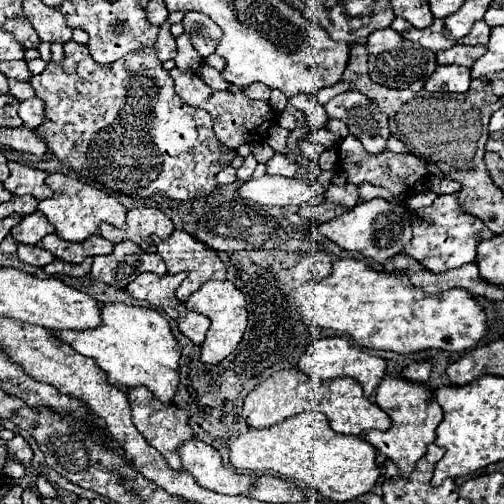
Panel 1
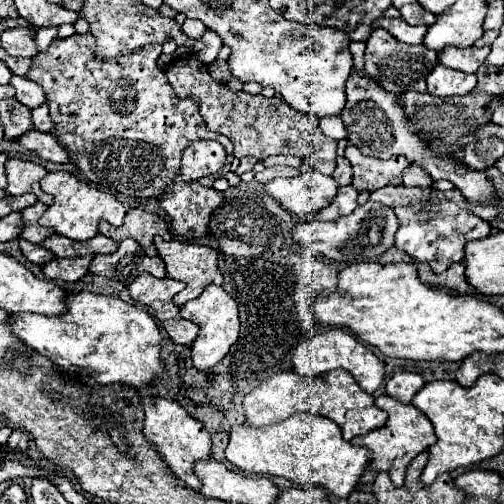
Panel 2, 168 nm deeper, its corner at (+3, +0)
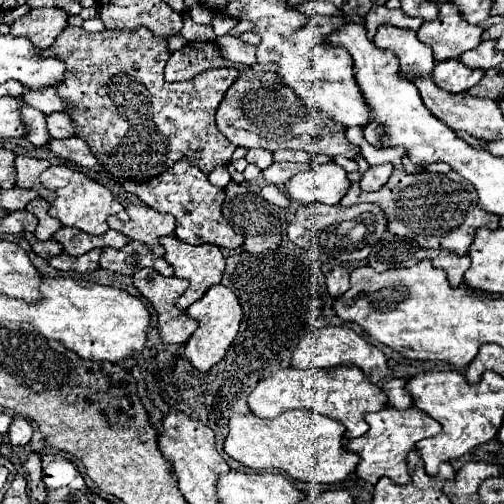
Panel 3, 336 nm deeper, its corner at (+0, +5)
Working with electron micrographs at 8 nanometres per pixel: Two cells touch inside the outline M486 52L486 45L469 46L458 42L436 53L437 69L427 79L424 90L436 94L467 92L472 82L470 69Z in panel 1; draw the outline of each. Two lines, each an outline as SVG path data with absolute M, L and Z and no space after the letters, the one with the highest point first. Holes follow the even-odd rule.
M458 42L451 45L448 50L436 53L436 61L437 65L455 64L471 69L476 60L483 57L486 52L486 45L469 46Z
M455 64L437 65L435 72L427 79L424 90L436 94L458 94L467 92L471 82L470 68Z

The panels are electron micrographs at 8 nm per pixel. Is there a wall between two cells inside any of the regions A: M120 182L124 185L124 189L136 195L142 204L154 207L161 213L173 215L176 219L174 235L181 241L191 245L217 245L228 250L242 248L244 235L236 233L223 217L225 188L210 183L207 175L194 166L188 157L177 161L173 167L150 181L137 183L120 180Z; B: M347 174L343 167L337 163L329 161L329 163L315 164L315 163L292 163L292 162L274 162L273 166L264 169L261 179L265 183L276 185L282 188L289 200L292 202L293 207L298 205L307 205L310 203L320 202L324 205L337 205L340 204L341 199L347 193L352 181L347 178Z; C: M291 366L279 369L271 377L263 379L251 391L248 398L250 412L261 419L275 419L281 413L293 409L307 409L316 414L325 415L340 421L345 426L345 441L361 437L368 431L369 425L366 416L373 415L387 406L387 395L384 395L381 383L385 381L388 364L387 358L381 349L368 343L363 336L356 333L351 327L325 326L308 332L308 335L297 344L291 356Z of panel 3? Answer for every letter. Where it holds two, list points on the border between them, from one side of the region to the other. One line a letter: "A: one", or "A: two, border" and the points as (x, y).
A: one
B: two, border (313, 163), (306, 170), (297, 172), (283, 188)
C: two, border (291, 366), (305, 369), (354, 364), (372, 382), (380, 384)

